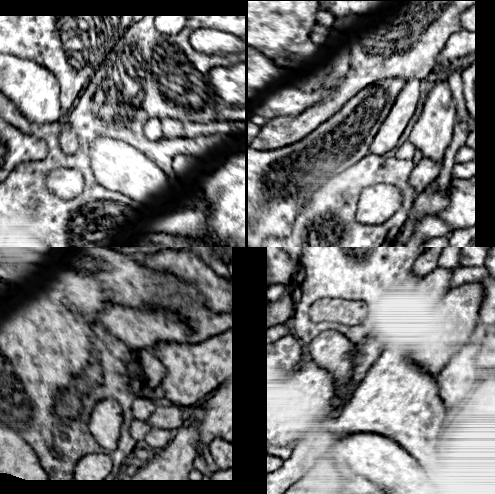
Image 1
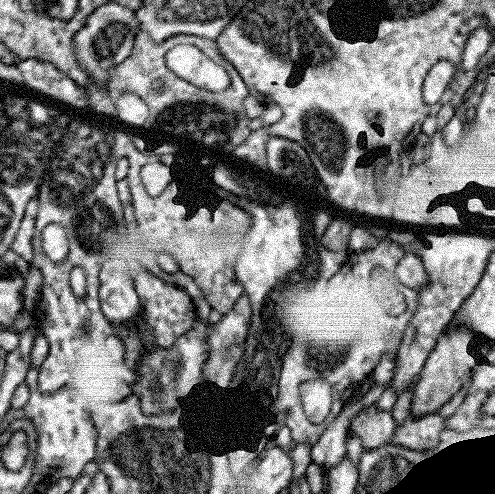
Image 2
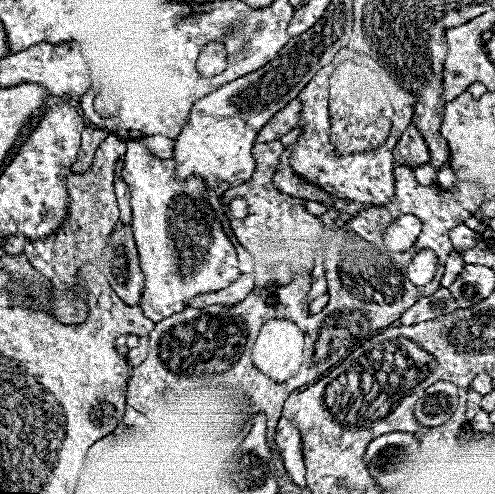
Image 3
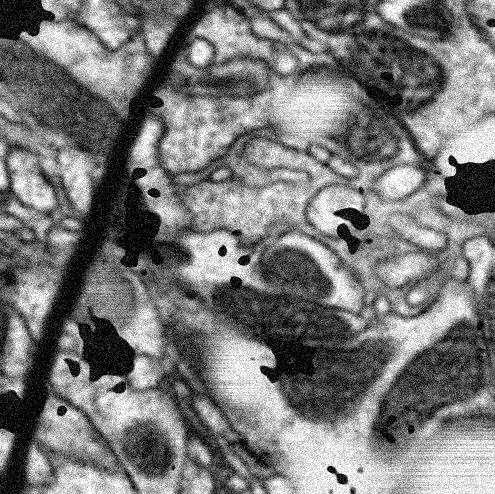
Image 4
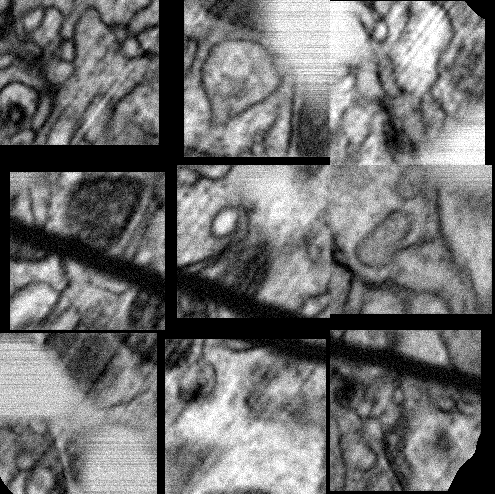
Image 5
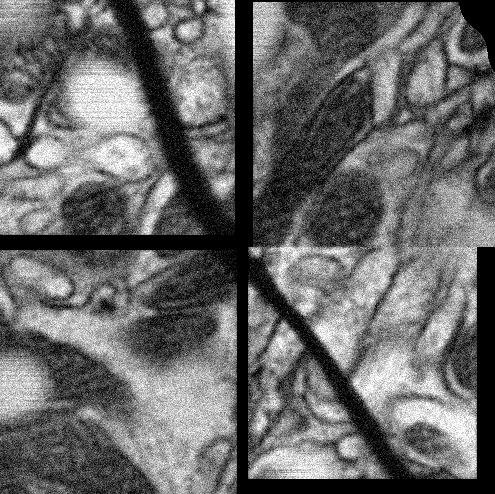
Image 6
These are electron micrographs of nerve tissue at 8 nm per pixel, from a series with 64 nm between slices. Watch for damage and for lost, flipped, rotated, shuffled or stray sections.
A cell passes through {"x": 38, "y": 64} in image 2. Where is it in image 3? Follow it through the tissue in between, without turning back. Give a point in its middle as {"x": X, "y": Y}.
{"x": 287, "y": 439}

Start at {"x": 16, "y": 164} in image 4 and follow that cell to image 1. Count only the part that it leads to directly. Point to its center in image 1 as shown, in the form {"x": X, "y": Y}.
{"x": 432, "y": 135}

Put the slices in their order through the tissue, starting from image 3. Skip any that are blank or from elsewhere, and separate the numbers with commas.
3, 5, 1, 2, 6, 4

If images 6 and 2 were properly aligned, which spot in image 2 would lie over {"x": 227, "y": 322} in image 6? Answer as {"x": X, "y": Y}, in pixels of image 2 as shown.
{"x": 344, "y": 187}

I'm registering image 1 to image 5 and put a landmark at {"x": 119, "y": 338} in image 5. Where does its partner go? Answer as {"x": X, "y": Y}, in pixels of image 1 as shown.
{"x": 68, "y": 230}

